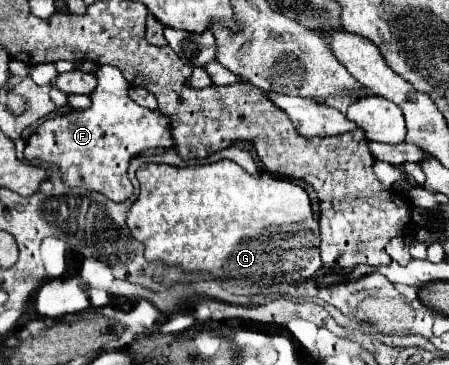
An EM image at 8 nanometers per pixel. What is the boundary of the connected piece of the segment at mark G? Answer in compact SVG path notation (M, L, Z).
M222 159L216 163L208 163L208 165L192 165L192 167L172 167L172 165L164 165L164 163L148 163L142 165L136 171L136 177L140 181L140 195L138 199L132 203L126 223L132 231L132 235L144 243L144 257L146 261L164 261L170 267L180 267L184 271L200 271L200 273L212 273L212 275L222 275L226 279L230 279L230 283L244 287L244 285L274 285L274 283L300 283L306 279L314 277L314 271L318 271L318 267L322 265L320 261L320 231L318 231L318 223L314 221L312 209L310 209L310 199L306 195L306 191L288 181L288 179L278 179L272 177L268 173L262 175L250 175L246 173L240 165L236 165L234 161Z

